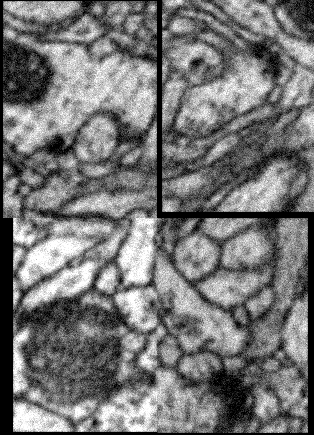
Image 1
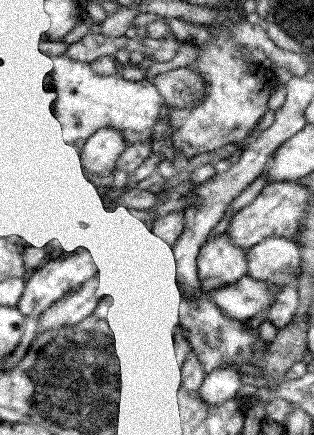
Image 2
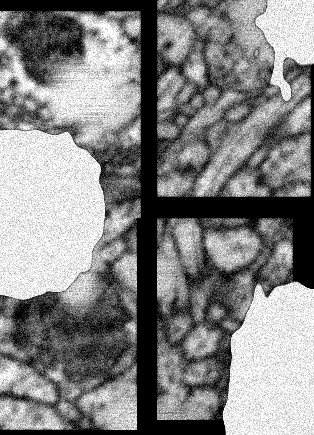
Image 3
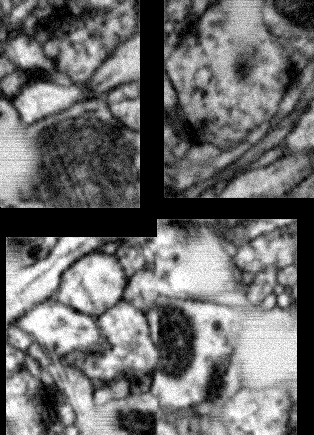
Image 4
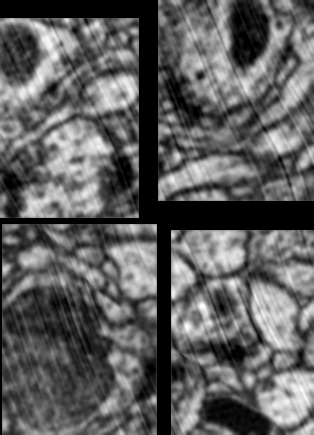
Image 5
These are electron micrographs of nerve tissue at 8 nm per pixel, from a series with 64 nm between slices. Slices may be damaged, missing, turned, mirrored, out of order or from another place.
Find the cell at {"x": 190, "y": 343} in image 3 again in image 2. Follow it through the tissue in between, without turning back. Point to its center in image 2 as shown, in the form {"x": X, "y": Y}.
{"x": 220, "y": 386}

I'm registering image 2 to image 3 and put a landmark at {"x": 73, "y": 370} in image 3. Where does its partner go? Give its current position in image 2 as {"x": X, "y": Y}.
{"x": 86, "y": 429}

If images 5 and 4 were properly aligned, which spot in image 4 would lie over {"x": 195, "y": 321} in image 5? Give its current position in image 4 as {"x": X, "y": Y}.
{"x": 97, "y": 361}

